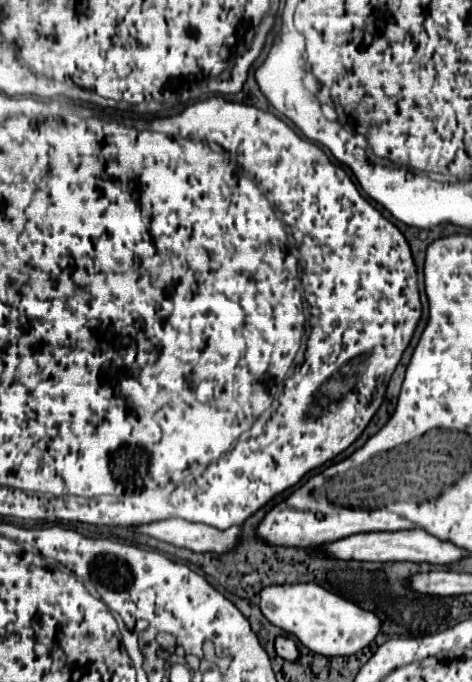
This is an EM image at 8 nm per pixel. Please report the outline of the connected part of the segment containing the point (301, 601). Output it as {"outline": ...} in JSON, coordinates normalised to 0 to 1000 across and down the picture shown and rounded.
{"outline":[[[602,856],[568,859],[551,868],[555,900],[589,921],[623,930],[648,950],[678,962],[746,962],[775,950],[801,930],[809,909],[784,897],[686,865],[674,856]]]}

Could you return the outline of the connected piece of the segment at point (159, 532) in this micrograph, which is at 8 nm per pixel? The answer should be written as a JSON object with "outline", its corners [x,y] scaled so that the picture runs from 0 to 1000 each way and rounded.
{"outline":[[[386,760],[335,762],[335,765],[301,768],[301,771],[280,771],[275,777],[322,786],[356,798],[369,798],[377,804],[398,804],[407,809],[462,809],[462,812],[496,804],[508,786],[508,771],[462,777],[436,768],[398,765]]]}

